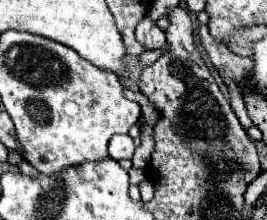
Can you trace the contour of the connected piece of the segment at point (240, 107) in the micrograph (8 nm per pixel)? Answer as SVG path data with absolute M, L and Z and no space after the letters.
M227 83L227 89L229 89L229 97L231 97L231 107L233 107L237 119L241 121L241 125L245 129L249 129L251 127L251 119L247 115L247 109L245 109L245 101L243 101L241 91L237 91L237 85L235 83Z

